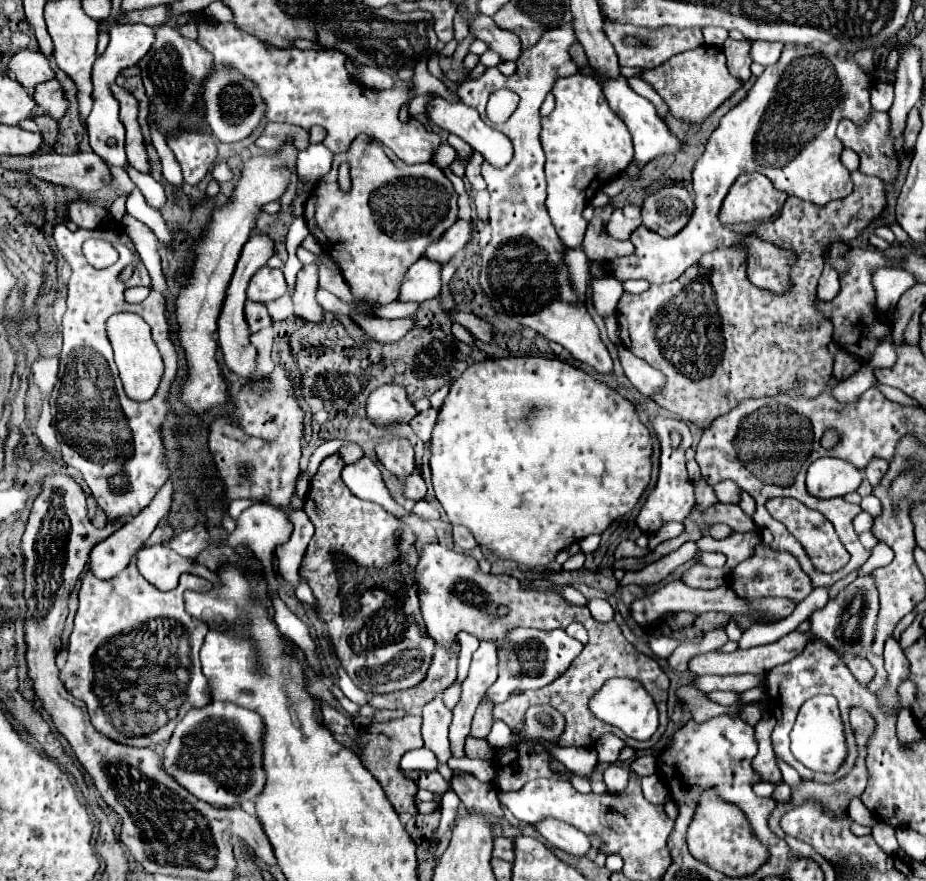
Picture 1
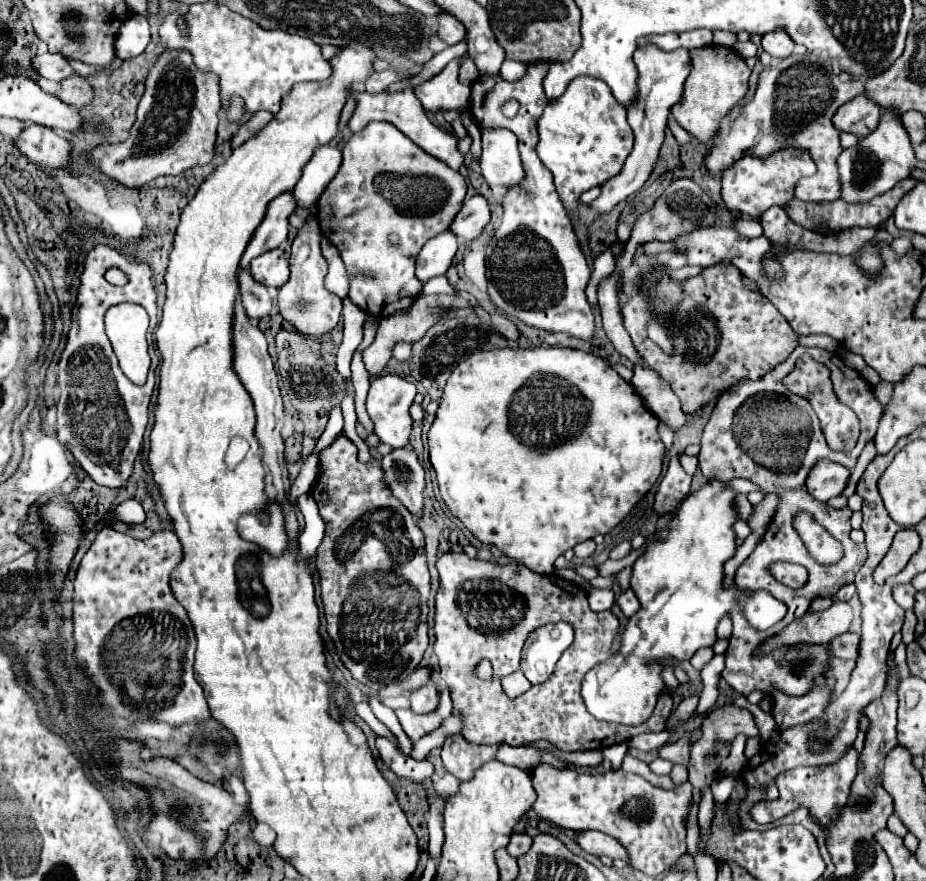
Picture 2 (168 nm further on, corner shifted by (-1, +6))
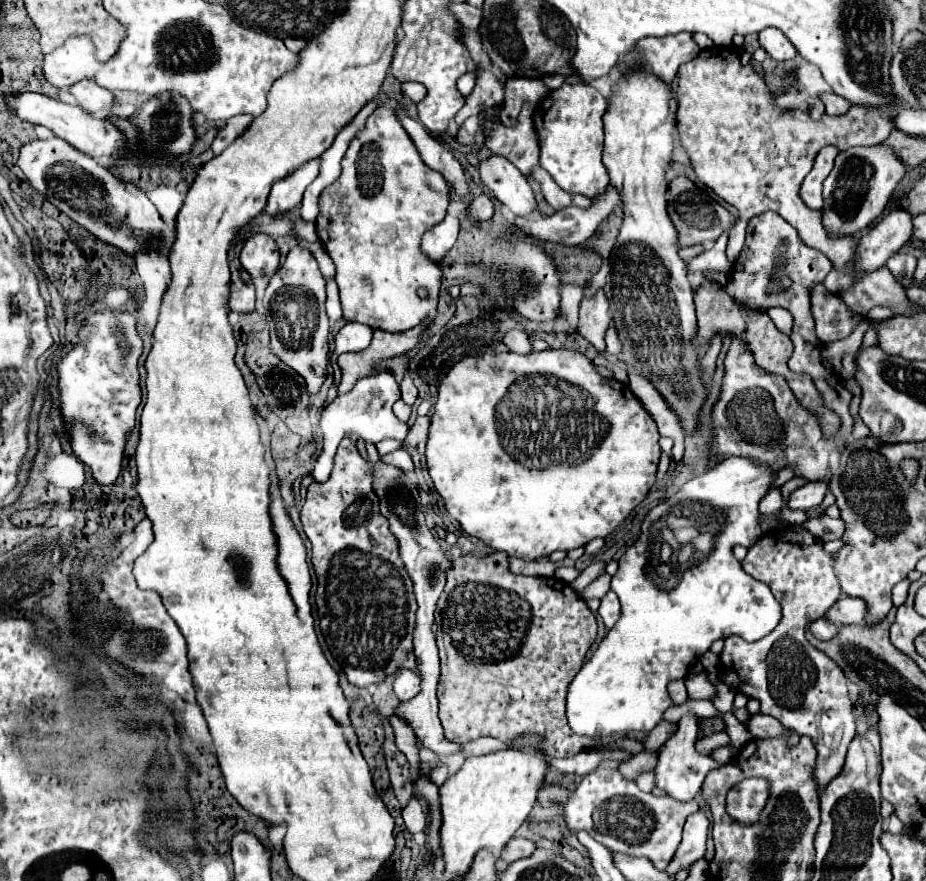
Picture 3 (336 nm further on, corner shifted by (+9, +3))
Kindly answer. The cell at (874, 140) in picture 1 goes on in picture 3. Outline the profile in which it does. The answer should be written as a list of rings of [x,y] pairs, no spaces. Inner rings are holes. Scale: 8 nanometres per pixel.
[[[820,93],[820,99],[824,101],[828,115],[844,115],[850,109],[850,103],[834,93]]]

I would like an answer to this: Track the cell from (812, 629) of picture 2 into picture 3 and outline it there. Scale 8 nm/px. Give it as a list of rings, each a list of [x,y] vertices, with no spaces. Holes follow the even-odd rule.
[[[842,597],[830,607],[826,617],[836,625],[850,625],[860,623],[866,617],[866,605],[860,601],[860,597]]]

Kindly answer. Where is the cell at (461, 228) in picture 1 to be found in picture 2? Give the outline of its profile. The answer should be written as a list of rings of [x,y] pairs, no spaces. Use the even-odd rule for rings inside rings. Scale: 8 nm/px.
[[[472,196],[464,202],[462,210],[456,214],[452,226],[448,228],[460,242],[470,242],[474,240],[482,228],[490,220],[490,206],[484,196]]]

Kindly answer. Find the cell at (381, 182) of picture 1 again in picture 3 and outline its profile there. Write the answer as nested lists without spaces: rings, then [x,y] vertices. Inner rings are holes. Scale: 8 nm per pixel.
[[[388,103],[378,105],[366,119],[364,127],[350,141],[342,159],[342,175],[322,193],[320,215],[316,219],[320,243],[336,265],[334,279],[340,287],[340,303],[346,321],[358,321],[372,329],[400,333],[414,329],[436,315],[442,269],[422,253],[420,239],[432,225],[446,217],[448,203],[448,181],[420,161],[412,139],[408,139],[408,133],[404,133],[404,127],[396,117],[396,109]],[[418,287],[426,287],[430,295],[420,299],[416,293]]]

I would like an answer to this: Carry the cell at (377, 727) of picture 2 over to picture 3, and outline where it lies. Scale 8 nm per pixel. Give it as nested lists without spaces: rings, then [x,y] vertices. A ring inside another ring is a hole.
[[[414,797],[404,807],[402,817],[404,817],[404,823],[406,823],[406,827],[408,827],[408,831],[412,835],[420,835],[424,831],[424,827],[426,827],[426,815],[424,815],[424,811],[420,807],[420,801],[416,801]]]

